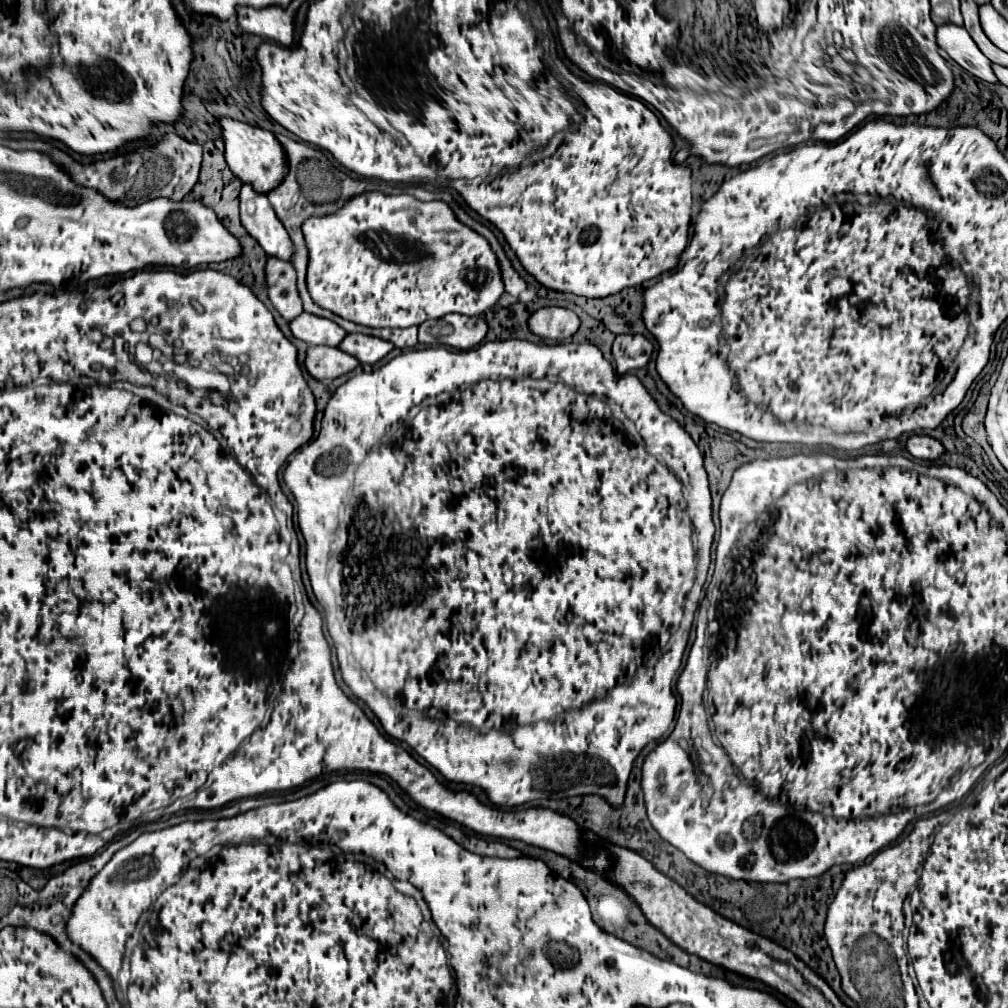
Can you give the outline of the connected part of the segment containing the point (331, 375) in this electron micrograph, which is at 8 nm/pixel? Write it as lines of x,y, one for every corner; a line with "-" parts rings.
308,347
306,369
312,377
320,381
332,381
340,375
354,371
360,361
342,349
328,349
328,347

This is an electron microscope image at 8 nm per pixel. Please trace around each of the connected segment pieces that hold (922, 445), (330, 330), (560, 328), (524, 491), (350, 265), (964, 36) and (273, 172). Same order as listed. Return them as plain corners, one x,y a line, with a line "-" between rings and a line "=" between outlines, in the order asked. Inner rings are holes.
912,435
906,441
906,449
912,457
916,459
926,459
926,461
934,461
944,453
944,447
940,445
940,441
936,441
934,437
928,435
=
302,313
290,323
290,329
296,339
306,341
308,345
328,345
328,347
338,347
344,337
348,335
340,325
336,325
330,319
312,315
312,313
=
544,307
530,317
528,325
530,325
530,331
540,337
562,341
572,337
578,331
580,319
574,311
568,311
562,307
=
508,339
508,341
488,341
488,343
482,343
480,347
468,349
468,351
454,351
454,349
446,349
446,347
430,347
418,349
418,351
408,351
408,353
402,353
402,355
394,357
390,363
386,363
384,367
380,367
376,371
360,373
360,375
348,379
344,385
340,385
334,391
334,395
330,397
330,401
326,405
318,437
314,441
306,443
304,447
300,447
290,457
288,465
284,469
284,481
290,487
296,503
298,503
298,523
300,523
300,531
302,531
304,541
306,541
306,567
308,567
308,575
310,575
314,595
316,595
316,599
320,601
320,605
324,607
324,613
326,613
328,631
330,631
334,647
336,647
342,679
352,689
352,693
358,695
372,709
372,713
380,719
384,731
390,737
408,743
420,757
424,757
432,767
436,767
448,781
474,785
474,787
484,789
488,793
488,799
494,805
500,805
500,807
504,807
504,805
514,807
514,805
522,805
522,803
536,801
536,799
560,799
560,797
586,795
586,793
600,795
614,809
620,809
620,805
624,805
626,789
628,789
628,777
630,777
634,759
638,757
638,753
642,751
642,747
648,741
660,741
662,735
666,733
666,729
670,727
672,719
674,719
676,695
672,693
672,683
674,683
676,673
680,669
682,653
684,653
687,645
686,639
688,639
688,631
690,631
690,625
692,625
692,617
694,617
694,611
696,611
698,601
702,597
700,589
707,580
711,563
711,546
715,534
715,526
712,525
712,517
710,517
712,498
709,482
706,479
706,471
704,471
702,453
696,447
696,443
692,441
692,437
670,415
660,411
658,403
652,399
652,395
646,391
646,387
638,381
636,375
632,375
632,373
620,375
610,365
610,361
606,361
602,357
602,351
596,345
590,345
590,343
562,342
553,345
536,345
536,343
530,343
530,341
524,339
-
428,397
440,397
440,399
436,401
436,405
422,411
424,413
422,419
412,421
412,425
414,425
412,427
412,437
408,437
408,421
404,421
404,425
398,425
396,429
392,429
392,433
388,433
394,423
406,419
410,409
418,407
-
610,403
618,403
622,407
622,413
626,415
626,419
630,419
636,425
636,431
642,437
642,441
634,441
626,433
626,427
622,425
622,421
612,417
-
678,629
680,629
680,633
684,633
684,636
682,639
681,636
680,638
678,636
676,641
674,633
-
568,753
570,753
570,763
562,763
562,755
568,755
=
362,193
352,197
352,201
348,201
344,205
344,209
336,211
334,215
326,215
326,217
312,217
308,221
304,221
302,225
304,237
308,241
308,249
310,249
310,263
308,263
308,291
312,295
312,299
324,307
330,309
332,313
360,323
360,325
368,325
368,327
410,327
410,325
420,325
428,319
438,319
444,317
448,313
462,313
462,315
482,315
486,309
490,309
500,295
504,293
502,285
500,285
500,271
498,271
498,261
488,245
488,241
484,237
480,237
476,231
468,229
466,225
460,225
456,221
456,217
452,217
452,211
448,205
444,205
442,201
430,201
430,203
422,203
416,201
410,195
384,195
384,193
=
942,25
936,31
938,37
938,45
968,73
972,73
974,77
986,81
986,83
998,83
996,75
992,71
992,63
990,59
978,49
978,45
974,43
974,39
970,37
970,33
964,27
958,25
=
224,119
220,121
222,125
222,135
224,135
224,155
226,155
226,163
230,167
230,171
246,185
252,185
252,189
256,193
270,193
272,189
276,189
284,177
288,175
288,157
286,151
282,147
282,143
276,139
274,133
264,131
260,127
252,127
252,125
244,125
232,119

